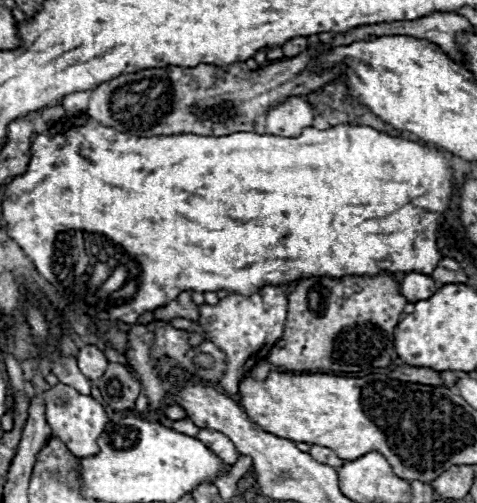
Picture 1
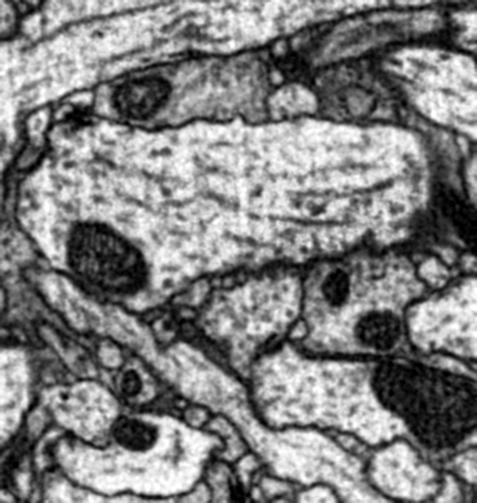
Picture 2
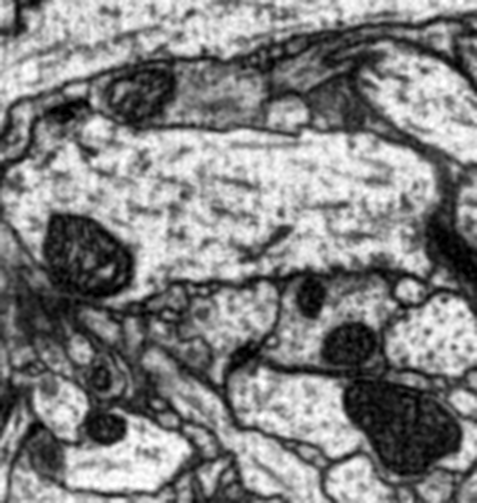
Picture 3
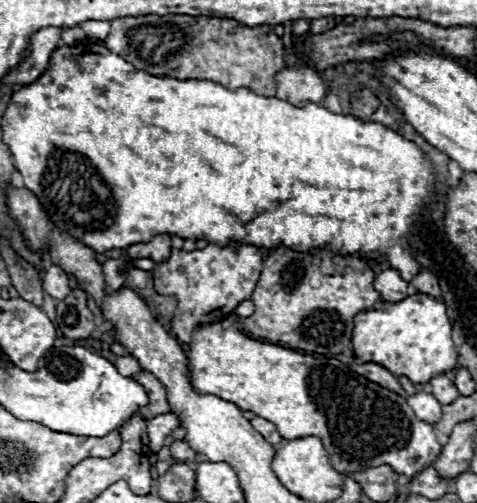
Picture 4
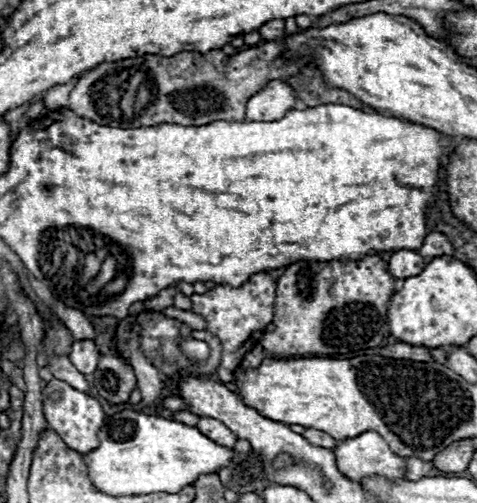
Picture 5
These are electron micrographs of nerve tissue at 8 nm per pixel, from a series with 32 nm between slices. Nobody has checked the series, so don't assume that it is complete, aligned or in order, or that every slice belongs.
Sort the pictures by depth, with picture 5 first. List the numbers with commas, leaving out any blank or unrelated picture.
5, 1, 3, 4, 2

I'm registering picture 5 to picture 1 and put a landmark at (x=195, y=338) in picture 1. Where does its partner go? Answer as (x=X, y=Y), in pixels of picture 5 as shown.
(x=186, y=327)

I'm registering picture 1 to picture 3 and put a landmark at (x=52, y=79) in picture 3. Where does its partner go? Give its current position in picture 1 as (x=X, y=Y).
(x=50, y=92)

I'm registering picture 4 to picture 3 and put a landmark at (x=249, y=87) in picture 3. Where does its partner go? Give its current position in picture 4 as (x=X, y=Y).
(x=269, y=56)

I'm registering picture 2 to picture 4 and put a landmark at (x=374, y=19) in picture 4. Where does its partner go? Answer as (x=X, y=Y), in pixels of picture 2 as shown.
(x=349, y=19)

